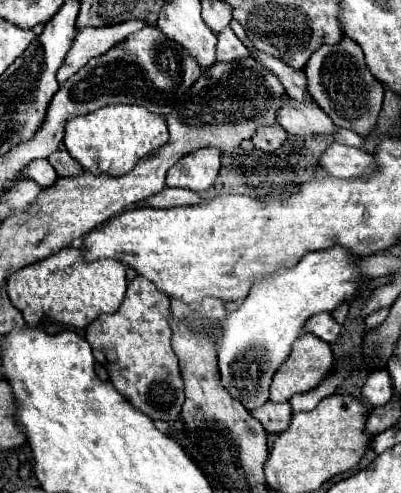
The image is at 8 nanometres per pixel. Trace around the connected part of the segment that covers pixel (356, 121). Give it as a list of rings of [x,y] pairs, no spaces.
[[[343,37],[335,45],[321,45],[307,61],[305,75],[311,97],[337,127],[351,129],[361,137],[367,137],[375,129],[385,89],[367,69],[363,51],[353,39]]]

